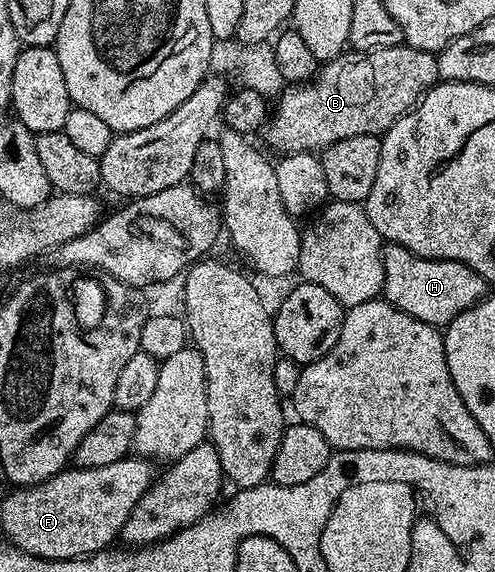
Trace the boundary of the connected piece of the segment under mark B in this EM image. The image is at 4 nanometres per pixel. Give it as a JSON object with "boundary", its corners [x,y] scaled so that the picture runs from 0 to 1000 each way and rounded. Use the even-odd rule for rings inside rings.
{"boundary":[[[798,79],[786,86],[756,86],[721,98],[703,89],[673,107],[648,112],[628,140],[600,147],[560,173],[537,213],[541,253],[566,271],[653,264],[691,243],[715,243],[715,236],[758,240],[776,234],[788,220],[814,205],[875,149],[889,142],[879,93],[844,89],[828,80]]]}

